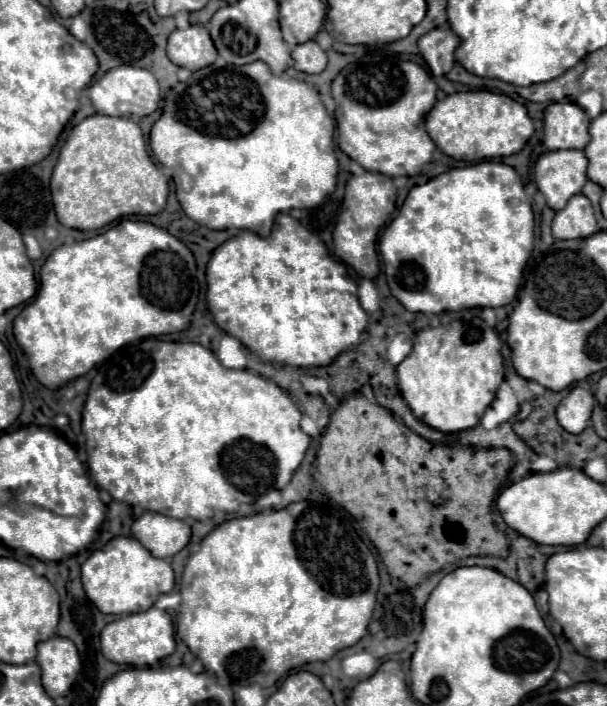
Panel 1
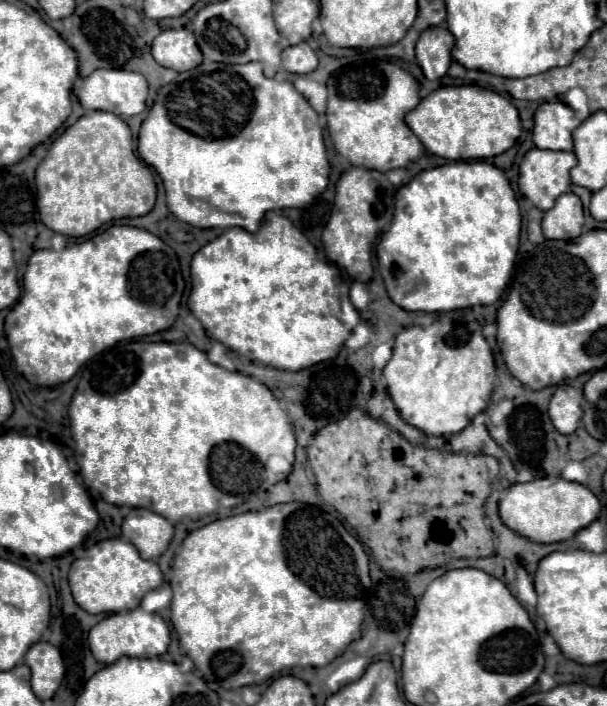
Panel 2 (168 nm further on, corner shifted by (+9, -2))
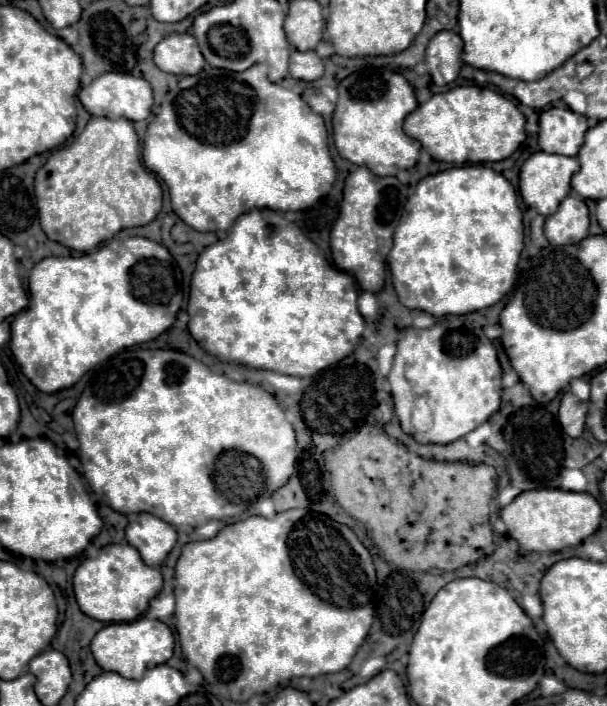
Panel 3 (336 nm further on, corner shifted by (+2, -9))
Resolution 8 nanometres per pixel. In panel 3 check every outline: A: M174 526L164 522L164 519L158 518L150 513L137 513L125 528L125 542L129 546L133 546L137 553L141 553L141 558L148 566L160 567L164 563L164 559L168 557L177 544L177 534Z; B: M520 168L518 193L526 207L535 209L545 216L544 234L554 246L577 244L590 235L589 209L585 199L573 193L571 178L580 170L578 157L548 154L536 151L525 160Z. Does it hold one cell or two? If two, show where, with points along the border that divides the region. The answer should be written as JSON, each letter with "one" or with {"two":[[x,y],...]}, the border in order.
{"A":"one","B":{"two":[[572,193],[559,204],[555,212],[546,217]]}}

